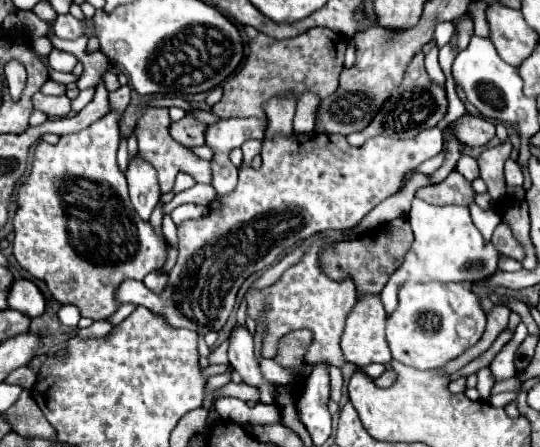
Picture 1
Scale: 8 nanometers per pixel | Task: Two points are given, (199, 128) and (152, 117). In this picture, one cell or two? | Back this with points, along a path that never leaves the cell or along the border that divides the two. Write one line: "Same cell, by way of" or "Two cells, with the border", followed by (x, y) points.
Two cells, with the border (172, 123), (170, 127), (171, 136), (174, 139), (176, 139), (176, 141), (179, 142), (179, 144), (182, 144), (183, 146), (192, 149)

